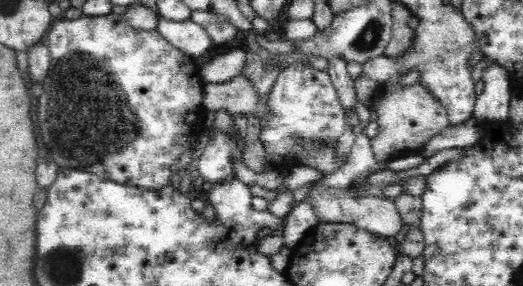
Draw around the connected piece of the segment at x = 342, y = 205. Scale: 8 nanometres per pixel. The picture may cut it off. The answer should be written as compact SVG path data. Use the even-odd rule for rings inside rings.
M317 187L308 193L311 204L315 208L318 219L331 223L355 224L369 233L389 238L396 237L403 229L404 221L394 200L379 197L346 197L341 190Z

